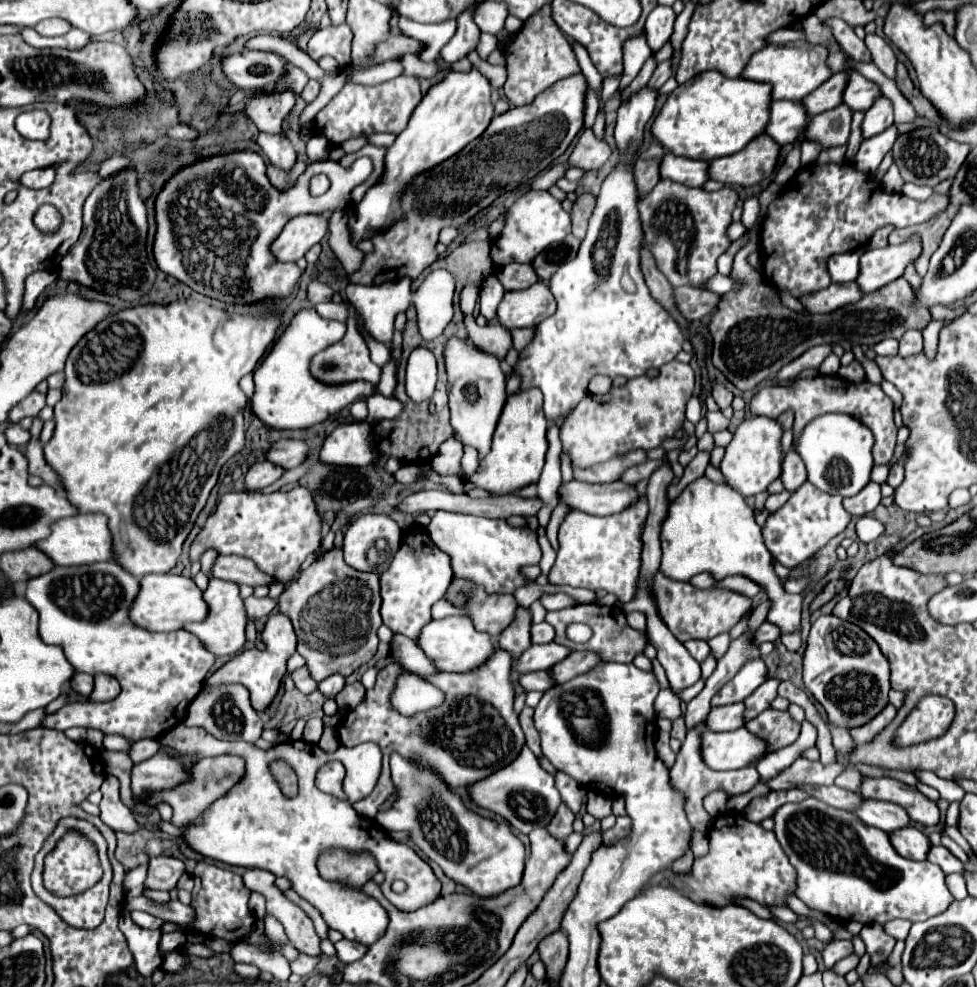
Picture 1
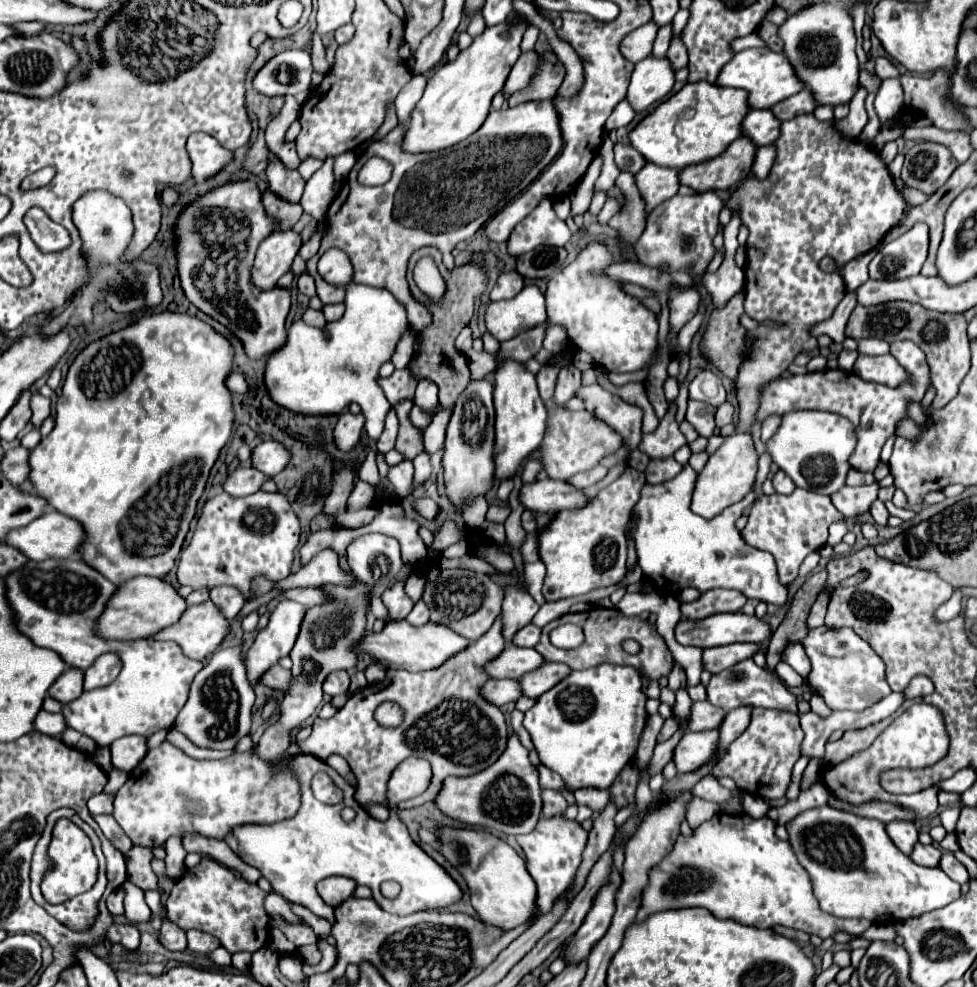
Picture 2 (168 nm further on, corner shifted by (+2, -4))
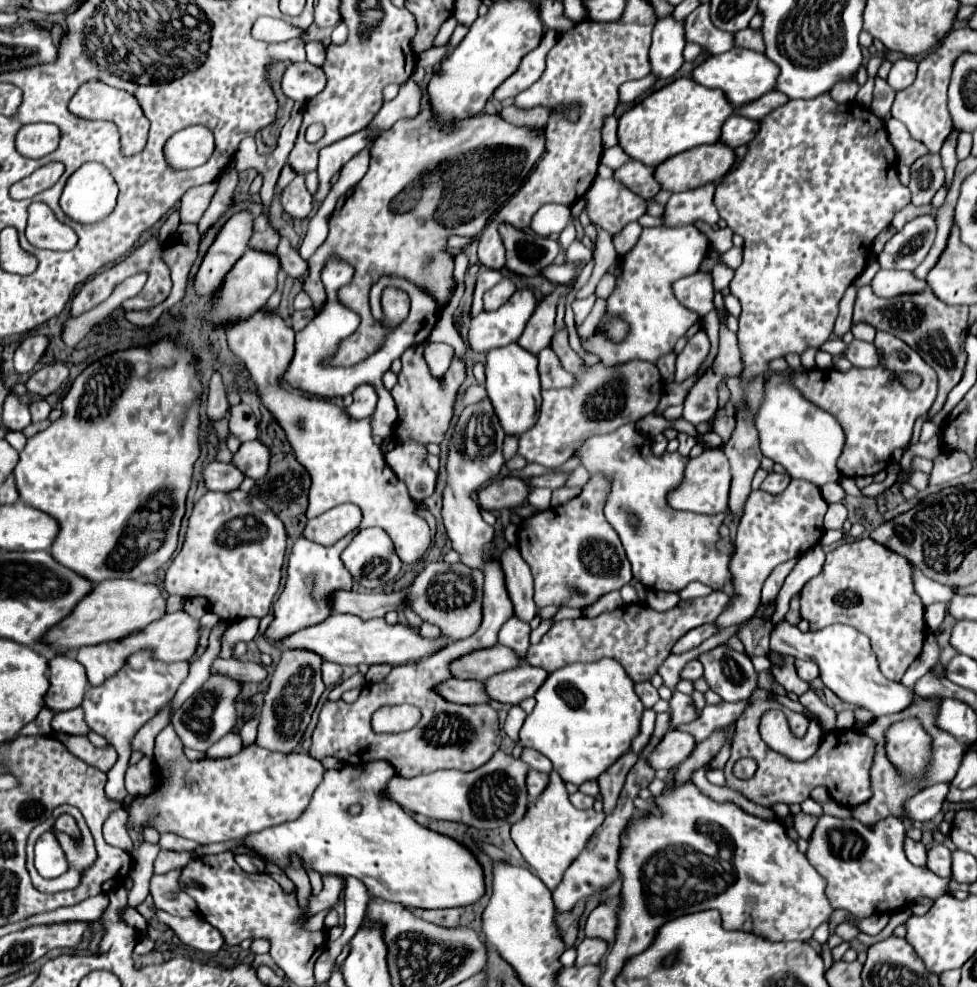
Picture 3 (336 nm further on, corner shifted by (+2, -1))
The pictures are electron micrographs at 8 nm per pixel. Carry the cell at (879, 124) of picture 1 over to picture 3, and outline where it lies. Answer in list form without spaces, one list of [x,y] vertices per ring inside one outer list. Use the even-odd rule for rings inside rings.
[[[898,59],[888,75],[888,85],[898,93],[902,89],[906,89],[908,85],[912,85],[912,81],[916,79],[916,67],[918,63],[914,59]]]

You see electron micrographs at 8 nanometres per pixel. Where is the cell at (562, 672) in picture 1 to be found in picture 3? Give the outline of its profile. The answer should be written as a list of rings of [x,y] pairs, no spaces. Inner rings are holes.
[[[522,663],[516,669],[510,669],[510,671],[498,673],[496,677],[486,679],[486,691],[494,701],[518,705],[522,699],[534,697],[534,693],[542,687],[546,677],[548,677],[548,671]]]

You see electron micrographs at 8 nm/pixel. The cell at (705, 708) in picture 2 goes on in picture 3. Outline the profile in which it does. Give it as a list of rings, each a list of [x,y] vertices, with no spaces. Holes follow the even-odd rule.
[[[680,691],[674,693],[670,699],[670,715],[672,715],[672,725],[682,725],[698,719],[698,709],[694,705],[694,699],[690,695],[684,695]]]

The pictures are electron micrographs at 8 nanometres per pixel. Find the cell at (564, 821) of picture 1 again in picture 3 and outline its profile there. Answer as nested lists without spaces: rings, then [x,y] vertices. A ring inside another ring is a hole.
[[[530,769],[528,777],[526,777],[526,787],[528,787],[528,793],[530,793],[530,799],[536,799],[542,795],[542,791],[548,787],[550,779],[546,773],[534,773]]]

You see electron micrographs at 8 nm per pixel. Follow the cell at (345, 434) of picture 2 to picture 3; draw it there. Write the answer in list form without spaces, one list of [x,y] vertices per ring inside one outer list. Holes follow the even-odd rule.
[[[360,385],[354,393],[354,403],[346,409],[350,413],[350,417],[354,421],[360,421],[360,419],[366,419],[366,417],[372,417],[374,411],[376,411],[376,393],[374,393],[374,387],[370,385]]]

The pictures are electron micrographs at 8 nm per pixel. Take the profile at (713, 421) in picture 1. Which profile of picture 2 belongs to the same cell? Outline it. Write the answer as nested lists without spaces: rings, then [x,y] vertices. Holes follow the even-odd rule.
[[[688,400],[688,410],[686,410],[686,420],[696,428],[696,432],[704,438],[712,436],[714,430],[714,414],[716,408],[706,404],[706,402],[696,402]]]

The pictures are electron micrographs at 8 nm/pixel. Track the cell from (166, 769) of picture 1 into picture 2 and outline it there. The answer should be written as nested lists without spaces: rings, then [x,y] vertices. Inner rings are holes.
[[[164,740],[162,746],[152,748],[146,758],[130,772],[128,782],[116,794],[112,816],[134,846],[146,848],[162,846],[170,836],[182,838],[186,834],[198,834],[224,840],[232,828],[242,824],[274,824],[292,818],[300,808],[300,782],[290,766],[300,754],[302,750],[296,742],[292,742],[288,752],[278,756],[278,760],[262,760],[254,748],[222,760],[194,760]]]

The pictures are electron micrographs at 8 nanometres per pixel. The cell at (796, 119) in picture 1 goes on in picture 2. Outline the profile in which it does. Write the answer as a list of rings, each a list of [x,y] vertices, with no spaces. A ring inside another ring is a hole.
[[[748,110],[748,114],[742,120],[742,136],[750,138],[756,146],[772,144],[780,134],[780,120],[770,112],[758,112]]]

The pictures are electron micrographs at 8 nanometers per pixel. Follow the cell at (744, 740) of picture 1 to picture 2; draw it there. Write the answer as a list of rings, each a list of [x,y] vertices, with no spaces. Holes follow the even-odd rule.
[[[718,730],[686,732],[674,750],[674,764],[680,774],[694,772],[718,752]]]

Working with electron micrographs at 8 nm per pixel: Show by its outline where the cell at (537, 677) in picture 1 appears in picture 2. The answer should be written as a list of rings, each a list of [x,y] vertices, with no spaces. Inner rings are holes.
[[[486,680],[486,684],[482,684],[480,688],[482,698],[490,700],[490,704],[494,706],[502,706],[506,702],[516,702],[522,694],[520,694],[520,686],[516,680]]]

